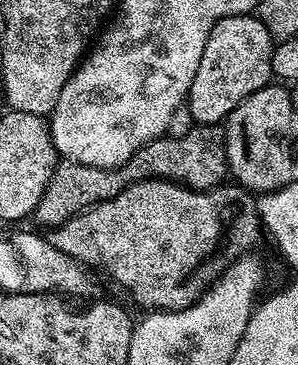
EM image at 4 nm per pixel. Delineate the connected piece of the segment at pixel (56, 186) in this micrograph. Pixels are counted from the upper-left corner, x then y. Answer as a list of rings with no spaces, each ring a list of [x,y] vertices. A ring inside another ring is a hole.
[[[194,124],[183,137],[172,139],[163,136],[152,140],[140,147],[127,162],[112,168],[59,161],[52,180],[48,180],[48,188],[44,188],[44,196],[40,196],[40,204],[32,215],[33,221],[38,221],[45,228],[63,226],[73,214],[79,214],[104,200],[112,200],[112,196],[120,196],[124,188],[149,178],[164,178],[168,182],[177,182],[179,186],[187,186],[190,190],[211,190],[214,186],[223,185],[228,178],[225,129],[218,124]]]

